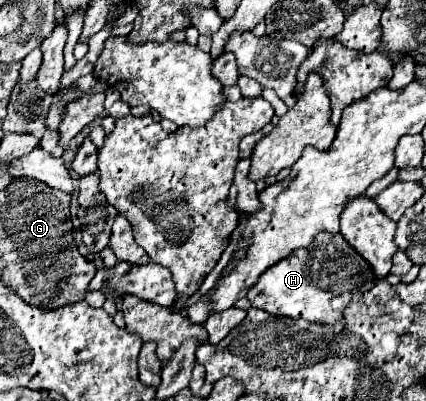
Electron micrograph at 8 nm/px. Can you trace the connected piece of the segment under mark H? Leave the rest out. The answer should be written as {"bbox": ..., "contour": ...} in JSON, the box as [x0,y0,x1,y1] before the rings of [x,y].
{"bbox":[248,232,376,326],"contour":[[[320,232],[310,248],[300,248],[268,268],[248,290],[252,308],[274,316],[304,318],[322,326],[336,326],[344,320],[344,308],[354,294],[368,292],[376,286],[372,266],[342,238],[342,234]]]}

